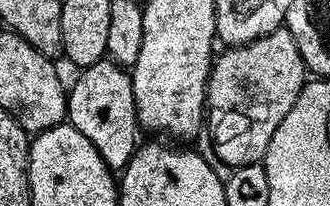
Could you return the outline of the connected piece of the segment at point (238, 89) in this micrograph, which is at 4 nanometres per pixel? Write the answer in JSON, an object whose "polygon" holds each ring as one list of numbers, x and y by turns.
{"polygon":[[285,25,260,37,255,43,244,43,240,47,227,46,225,50,223,55,221,52,213,60,210,68,210,79,206,83,204,123,207,128,210,126,210,143,214,146,215,155,213,158,233,169,265,160,272,133,276,133,280,121,284,121,292,105,296,105,296,97,300,97,302,86,308,81,308,72,296,45,296,37,292,37]]}

